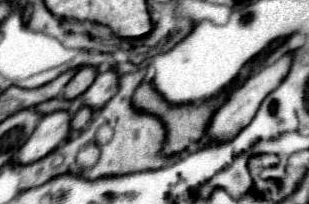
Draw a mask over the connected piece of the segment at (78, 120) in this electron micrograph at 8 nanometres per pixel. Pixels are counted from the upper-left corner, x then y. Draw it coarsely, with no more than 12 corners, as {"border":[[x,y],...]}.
{"border":[[87,106],[71,118],[71,132],[79,132],[91,120]]}

